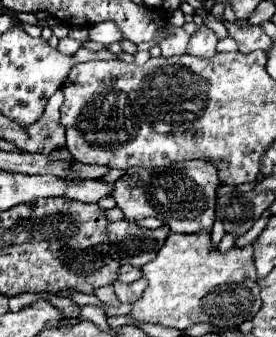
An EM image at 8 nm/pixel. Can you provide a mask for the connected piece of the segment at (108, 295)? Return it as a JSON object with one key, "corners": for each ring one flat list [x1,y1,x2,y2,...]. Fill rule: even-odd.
{"corners":[[112,286,98,288,98,290,96,290,96,296,98,296,98,300,100,300,102,304,108,304,108,306,118,306,118,304,120,304,118,298,116,298,116,294,114,294,114,290,112,290]]}

